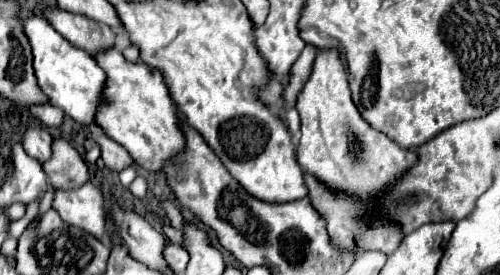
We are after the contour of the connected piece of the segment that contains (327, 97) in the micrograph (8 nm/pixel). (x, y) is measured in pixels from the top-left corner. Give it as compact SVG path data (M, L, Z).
M335 50L317 52L313 74L297 96L297 110L301 116L297 162L305 172L321 178L329 188L345 190L361 198L373 198L417 160L413 152L401 150L393 140L361 118L351 100L347 76Z

